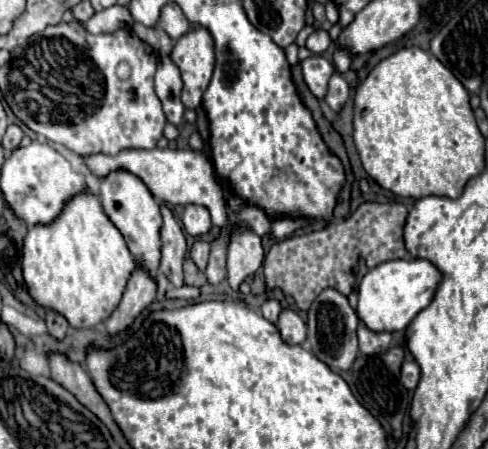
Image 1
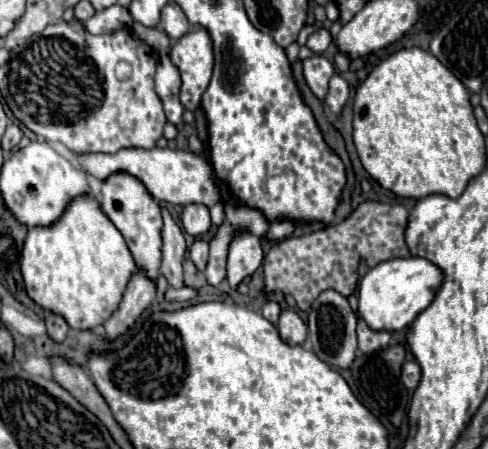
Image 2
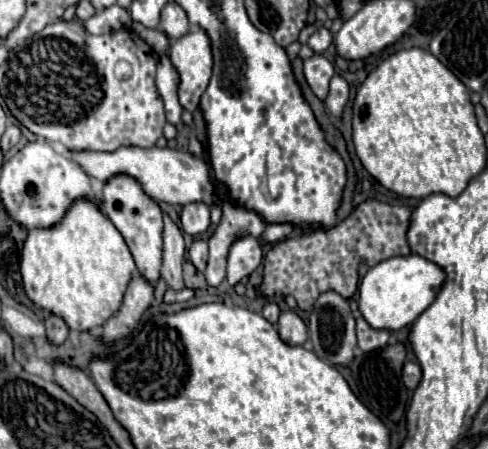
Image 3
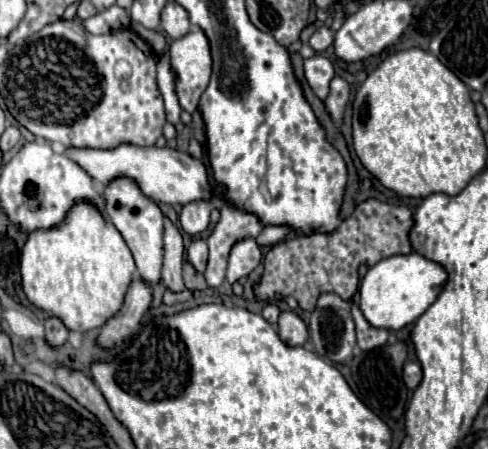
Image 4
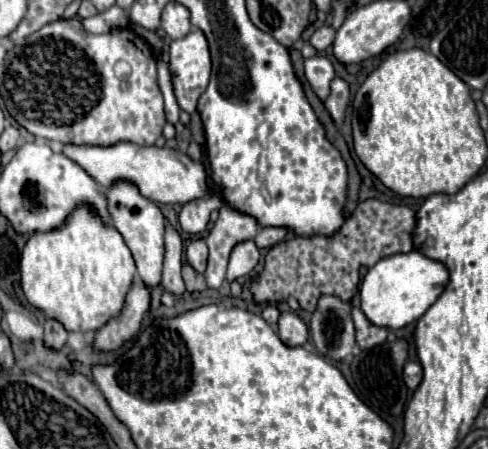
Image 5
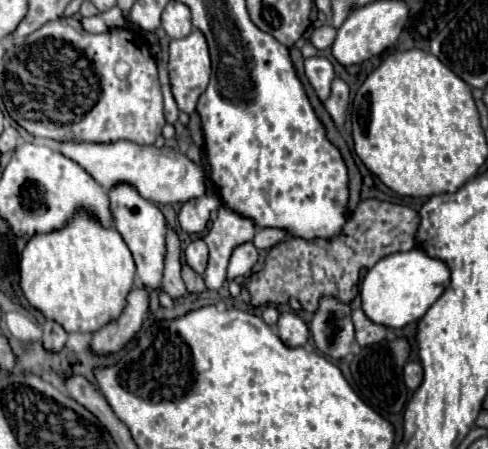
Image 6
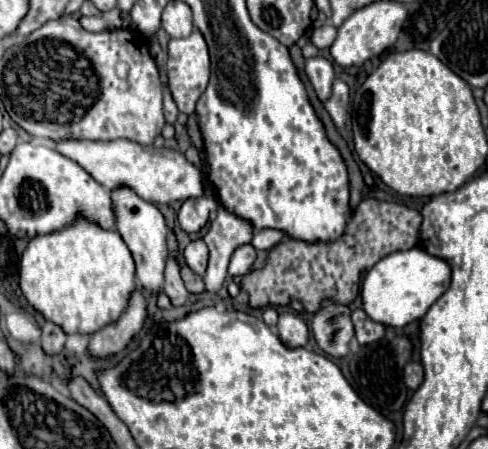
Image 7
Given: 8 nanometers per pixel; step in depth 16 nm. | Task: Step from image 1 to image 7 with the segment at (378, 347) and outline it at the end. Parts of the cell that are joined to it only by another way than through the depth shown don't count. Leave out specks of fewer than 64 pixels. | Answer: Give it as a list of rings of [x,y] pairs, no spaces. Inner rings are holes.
[[[356,308],[352,312],[352,322],[354,322],[354,330],[356,330],[356,340],[360,346],[374,344],[374,342],[382,340],[386,334],[386,328],[382,324],[368,320],[368,316],[364,314],[362,308]]]

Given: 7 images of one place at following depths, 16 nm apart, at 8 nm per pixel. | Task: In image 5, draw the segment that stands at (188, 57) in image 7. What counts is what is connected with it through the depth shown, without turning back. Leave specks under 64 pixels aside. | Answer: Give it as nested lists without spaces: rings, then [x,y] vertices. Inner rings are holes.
[[[192,30],[170,44],[170,68],[174,76],[176,98],[182,110],[192,114],[198,106],[200,94],[210,80],[210,48],[202,30]]]

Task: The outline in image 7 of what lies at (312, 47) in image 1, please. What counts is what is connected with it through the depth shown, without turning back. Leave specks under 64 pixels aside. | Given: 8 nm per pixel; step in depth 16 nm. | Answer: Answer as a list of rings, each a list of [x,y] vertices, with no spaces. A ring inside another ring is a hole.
[[[324,24],[324,26],[320,26],[320,28],[316,28],[314,32],[312,32],[312,38],[310,38],[310,42],[316,46],[316,48],[328,48],[332,42],[334,42],[334,38],[336,38],[336,28],[334,26],[330,26],[330,24]]]

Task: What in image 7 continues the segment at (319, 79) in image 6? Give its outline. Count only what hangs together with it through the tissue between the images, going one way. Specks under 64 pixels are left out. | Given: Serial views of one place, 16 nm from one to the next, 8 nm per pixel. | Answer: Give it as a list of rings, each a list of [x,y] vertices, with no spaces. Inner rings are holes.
[[[314,56],[306,60],[306,76],[316,92],[316,96],[320,98],[320,102],[326,102],[332,90],[332,80],[334,80],[334,68],[332,64],[322,58],[322,56]]]

